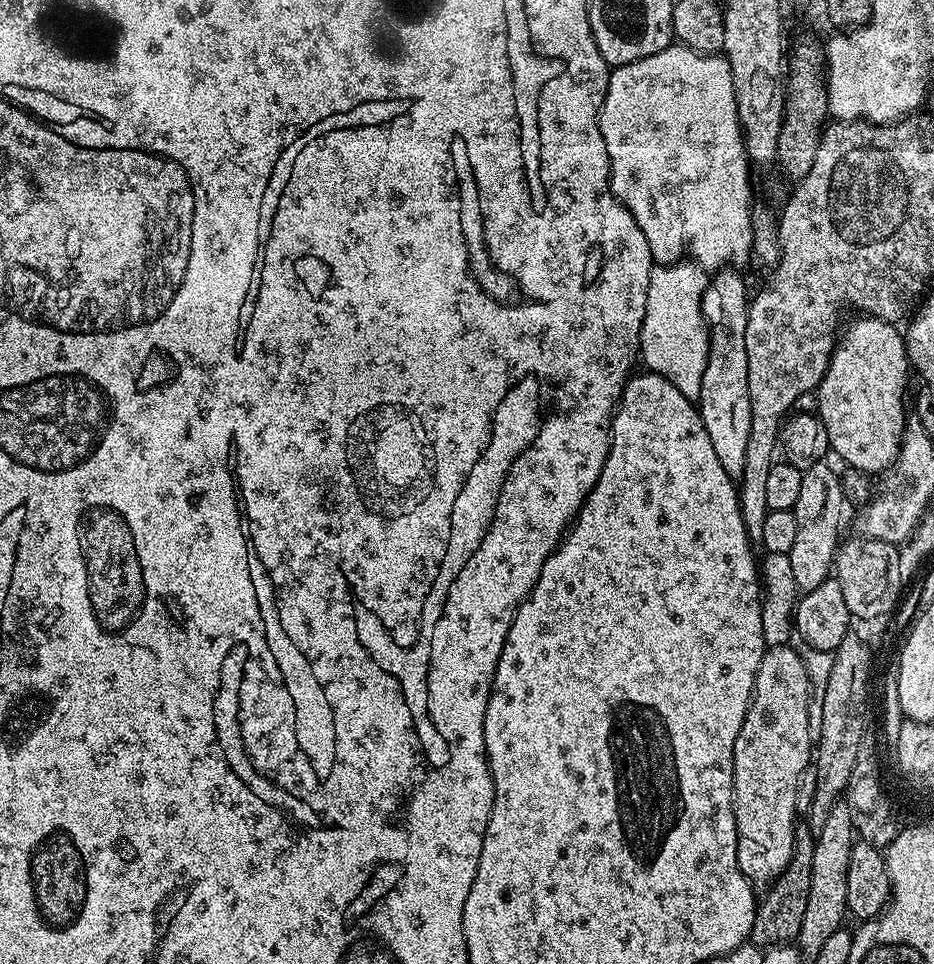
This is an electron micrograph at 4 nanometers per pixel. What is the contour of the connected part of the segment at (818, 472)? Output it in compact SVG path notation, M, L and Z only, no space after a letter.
M814 464L803 469L803 473L802 490L798 493L798 502L794 509L798 518L798 530L788 556L794 582L801 593L806 593L822 586L822 582L826 582L833 575L838 541L841 539L840 519L844 516L846 501L840 476L833 474L824 464Z

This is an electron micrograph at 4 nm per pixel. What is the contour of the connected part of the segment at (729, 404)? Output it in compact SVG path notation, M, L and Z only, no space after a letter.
M726 266L715 271L703 292L702 308L709 326L709 342L706 369L699 387L698 407L706 434L714 445L714 454L722 462L722 470L733 478L739 478L746 466L746 442L750 438L749 366L746 355L746 318L750 303L750 291L741 271Z

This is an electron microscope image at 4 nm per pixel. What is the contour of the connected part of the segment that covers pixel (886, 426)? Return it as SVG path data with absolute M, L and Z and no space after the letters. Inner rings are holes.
M861 315L839 337L832 361L822 378L820 387L814 393L815 411L825 424L829 435L829 446L838 450L850 468L857 468L869 474L883 474L896 461L900 453L900 439L904 433L904 391L908 388L908 349L895 323L879 320L873 316Z

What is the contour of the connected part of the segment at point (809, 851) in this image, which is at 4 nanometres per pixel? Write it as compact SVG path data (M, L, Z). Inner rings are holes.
M805 822L797 823L796 841L793 844L793 857L789 865L770 887L759 897L756 905L756 917L750 937L751 943L763 945L764 936L768 942L792 942L802 930L802 917L806 914L806 898L810 898L810 866L814 862L816 838Z

